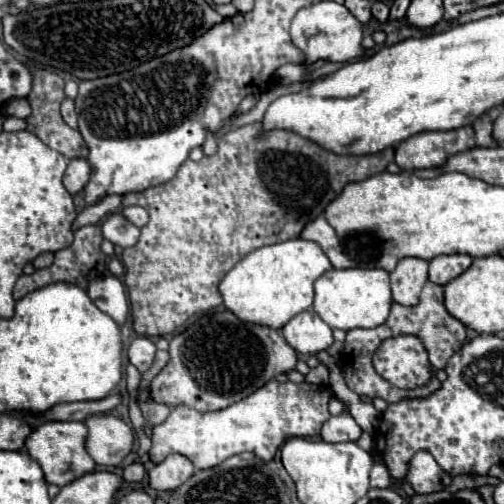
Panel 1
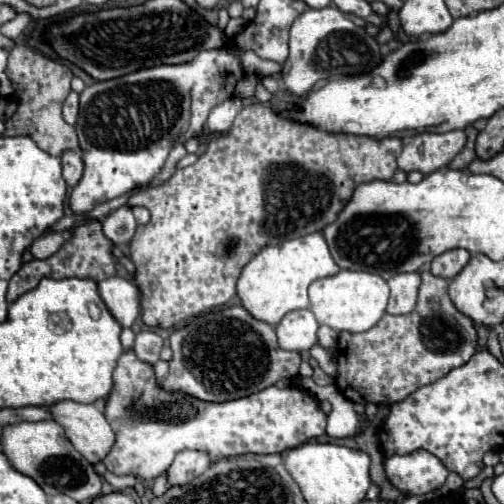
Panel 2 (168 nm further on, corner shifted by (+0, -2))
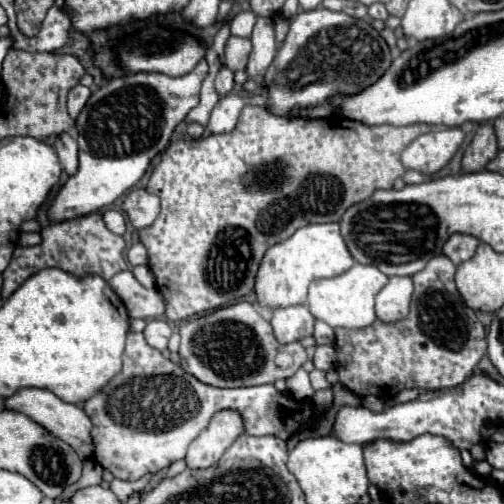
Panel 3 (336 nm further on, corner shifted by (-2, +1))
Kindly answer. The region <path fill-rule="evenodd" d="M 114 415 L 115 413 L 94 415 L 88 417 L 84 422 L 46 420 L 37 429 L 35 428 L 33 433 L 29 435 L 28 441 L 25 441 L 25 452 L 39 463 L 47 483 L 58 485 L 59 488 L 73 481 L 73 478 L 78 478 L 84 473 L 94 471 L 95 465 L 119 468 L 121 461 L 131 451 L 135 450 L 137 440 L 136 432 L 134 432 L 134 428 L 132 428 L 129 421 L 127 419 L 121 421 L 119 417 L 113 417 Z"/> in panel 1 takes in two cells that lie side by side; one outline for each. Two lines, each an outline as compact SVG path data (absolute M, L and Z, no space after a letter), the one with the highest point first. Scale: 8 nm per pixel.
M115 413L94 415L86 419L85 425L88 426L88 453L94 459L96 465L101 467L118 467L121 461L136 448L136 432L129 421L121 421L119 417L113 417Z
M46 420L25 441L27 454L39 463L48 484L61 488L81 477L84 473L95 470L95 461L88 453L88 426L85 422Z

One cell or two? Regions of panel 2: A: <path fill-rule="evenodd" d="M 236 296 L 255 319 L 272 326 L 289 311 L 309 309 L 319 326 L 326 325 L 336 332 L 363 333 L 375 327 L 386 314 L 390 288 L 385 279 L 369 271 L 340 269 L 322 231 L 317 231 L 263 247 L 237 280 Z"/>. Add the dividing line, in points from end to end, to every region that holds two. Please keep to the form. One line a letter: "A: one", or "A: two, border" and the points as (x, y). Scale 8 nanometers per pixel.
A: two, border (340, 269), (329, 276), (317, 278), (306, 289), (308, 305), (304, 308)

